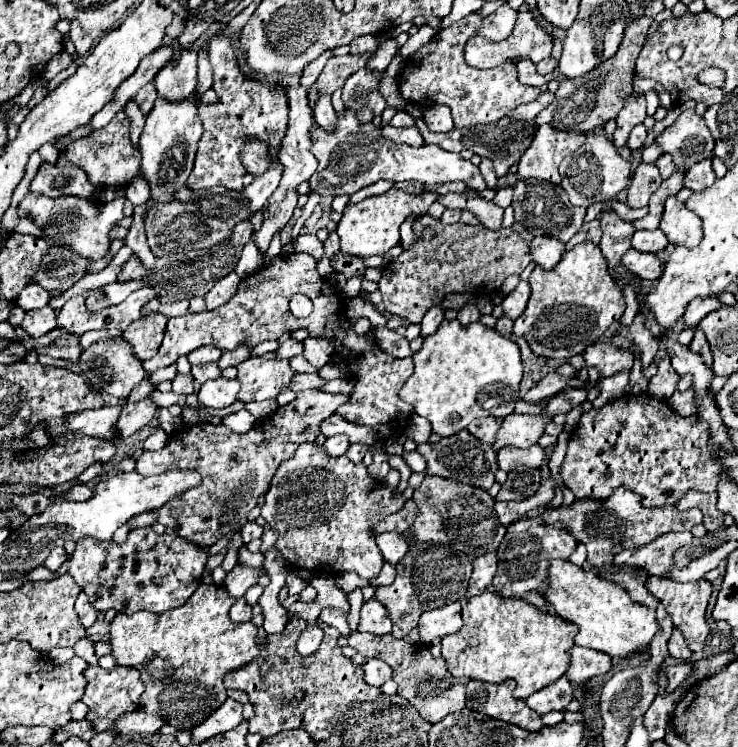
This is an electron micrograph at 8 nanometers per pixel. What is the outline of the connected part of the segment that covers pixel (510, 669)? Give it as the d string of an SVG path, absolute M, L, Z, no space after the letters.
M484 591L482 595L470 599L462 609L464 625L460 631L446 635L442 639L442 657L446 659L446 667L456 677L468 677L476 681L504 681L514 679L516 699L528 699L532 693L540 691L542 687L550 685L558 677L562 677L570 663L570 647L574 645L576 637L576 625L562 619L560 615L550 615L534 605L526 603L524 599L502 599L498 593Z

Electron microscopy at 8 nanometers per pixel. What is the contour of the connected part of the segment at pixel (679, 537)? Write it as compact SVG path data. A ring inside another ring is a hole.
M666 533L660 535L658 539L650 541L644 547L632 547L622 553L618 553L618 563L626 565L636 565L636 567L646 567L648 575L658 575L666 577L670 569L674 567L676 551L682 549L684 545L692 543L694 535L692 533Z

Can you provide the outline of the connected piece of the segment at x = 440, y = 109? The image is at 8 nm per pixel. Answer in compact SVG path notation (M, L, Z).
M432 105L424 111L424 121L430 131L440 133L440 131L450 131L454 127L452 123L452 113L450 107L446 105Z

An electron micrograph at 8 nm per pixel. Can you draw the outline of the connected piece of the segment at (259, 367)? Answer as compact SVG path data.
M274 353L246 359L238 365L238 381L242 385L238 399L244 403L276 399L280 389L288 387L294 371L286 359L276 359Z

